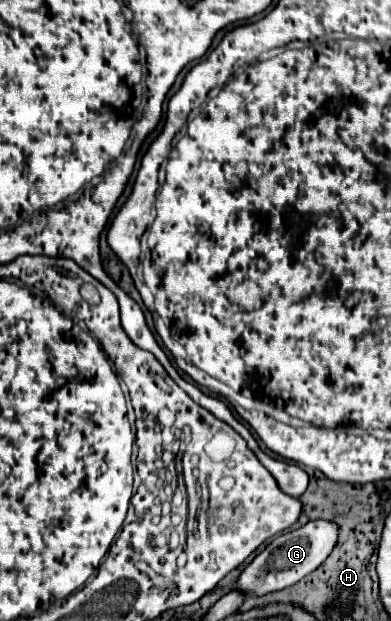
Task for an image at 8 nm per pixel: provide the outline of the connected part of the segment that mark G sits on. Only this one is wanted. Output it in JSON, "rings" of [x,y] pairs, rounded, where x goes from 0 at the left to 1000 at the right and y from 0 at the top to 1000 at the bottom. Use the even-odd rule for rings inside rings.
{"rings":[[[798,837],[788,844],[777,844],[762,853],[731,857],[711,866],[701,866],[619,921],[619,928],[604,937],[604,947],[624,950],[634,960],[645,957],[685,957],[701,950],[721,950],[731,944],[747,944],[757,937],[767,937],[777,928],[788,928],[793,921],[803,921],[854,886],[854,879],[864,876],[864,860],[870,860],[870,847],[849,837]]]}

